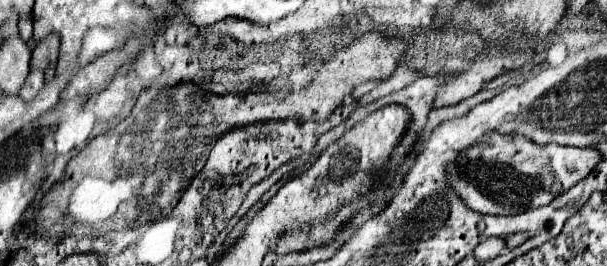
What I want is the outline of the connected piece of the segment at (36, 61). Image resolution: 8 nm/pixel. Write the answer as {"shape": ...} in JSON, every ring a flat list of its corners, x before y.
{"shape":[[48,34,44,40,40,40,32,52,32,68,46,70,52,62,56,62,58,48,60,48,60,36,56,34]]}

